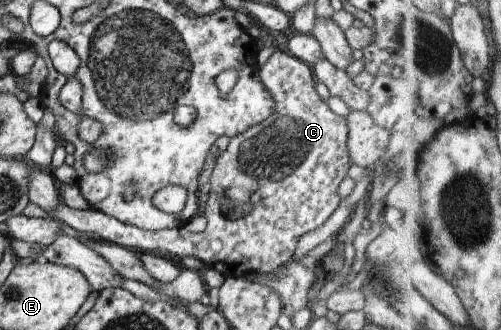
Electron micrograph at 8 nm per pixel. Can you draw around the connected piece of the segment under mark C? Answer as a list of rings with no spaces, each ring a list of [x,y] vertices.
[[[276,50],[258,70],[258,74],[266,92],[275,99],[275,112],[242,134],[230,137],[226,150],[217,158],[209,181],[212,188],[206,203],[207,225],[204,232],[190,233],[185,227],[147,231],[122,224],[102,211],[74,209],[63,202],[48,214],[97,242],[112,242],[142,253],[154,252],[159,248],[162,254],[170,258],[197,258],[208,268],[222,272],[226,279],[245,277],[253,271],[270,273],[284,265],[293,256],[298,240],[306,232],[320,228],[338,208],[342,202],[338,192],[340,182],[348,176],[354,162],[350,160],[348,152],[347,119],[334,113],[327,101],[316,93],[315,76],[309,65],[295,56],[288,56],[287,52]]]

